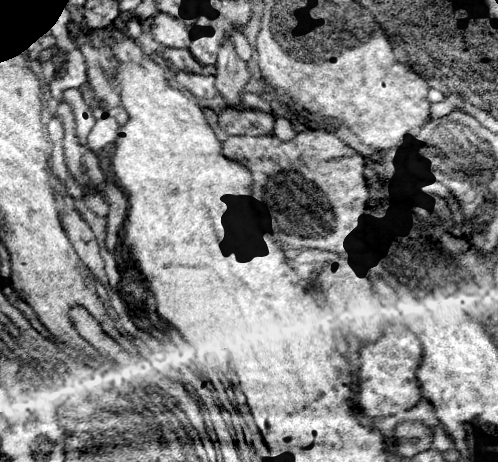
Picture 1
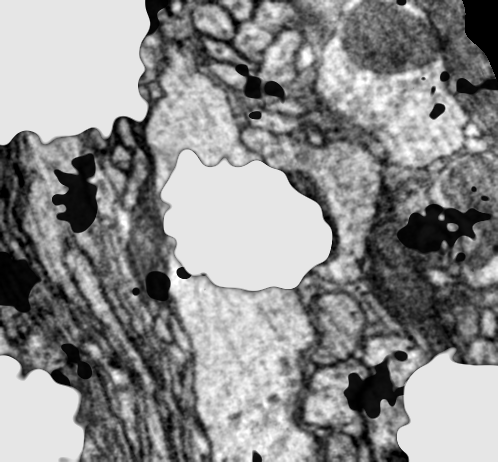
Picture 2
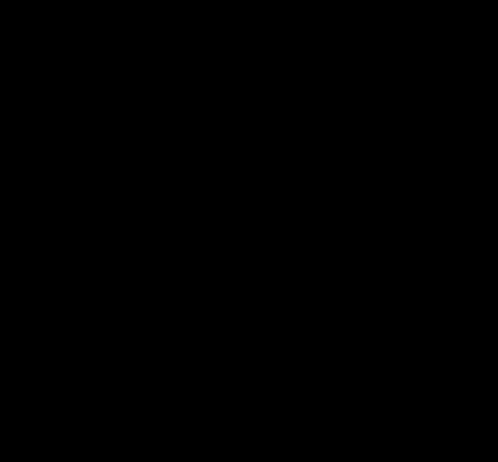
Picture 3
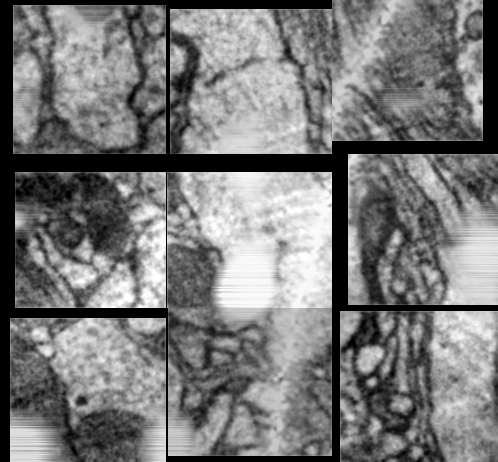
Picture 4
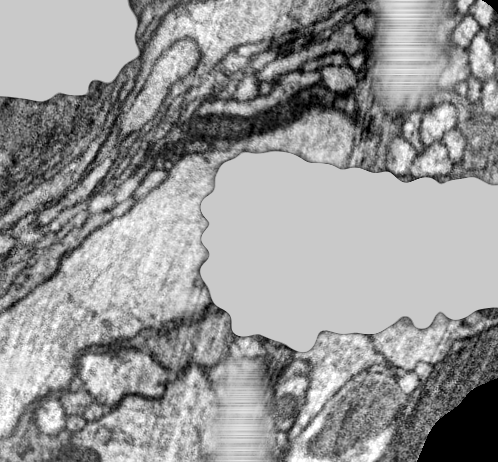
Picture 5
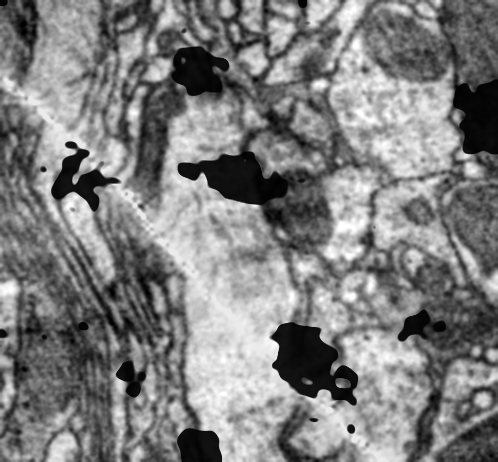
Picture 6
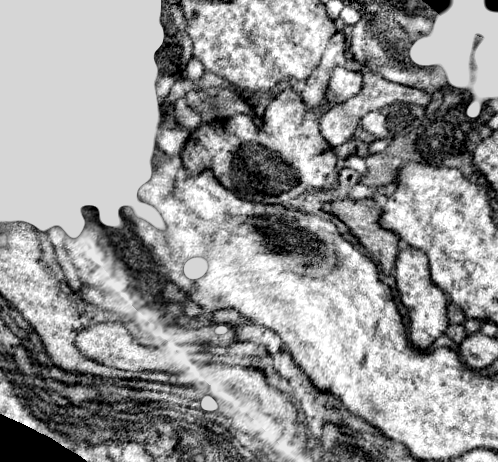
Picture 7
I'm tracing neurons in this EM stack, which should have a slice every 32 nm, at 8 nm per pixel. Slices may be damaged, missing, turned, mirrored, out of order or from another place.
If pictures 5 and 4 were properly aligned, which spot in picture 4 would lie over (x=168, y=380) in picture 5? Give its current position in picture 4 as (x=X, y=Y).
(x=142, y=115)

